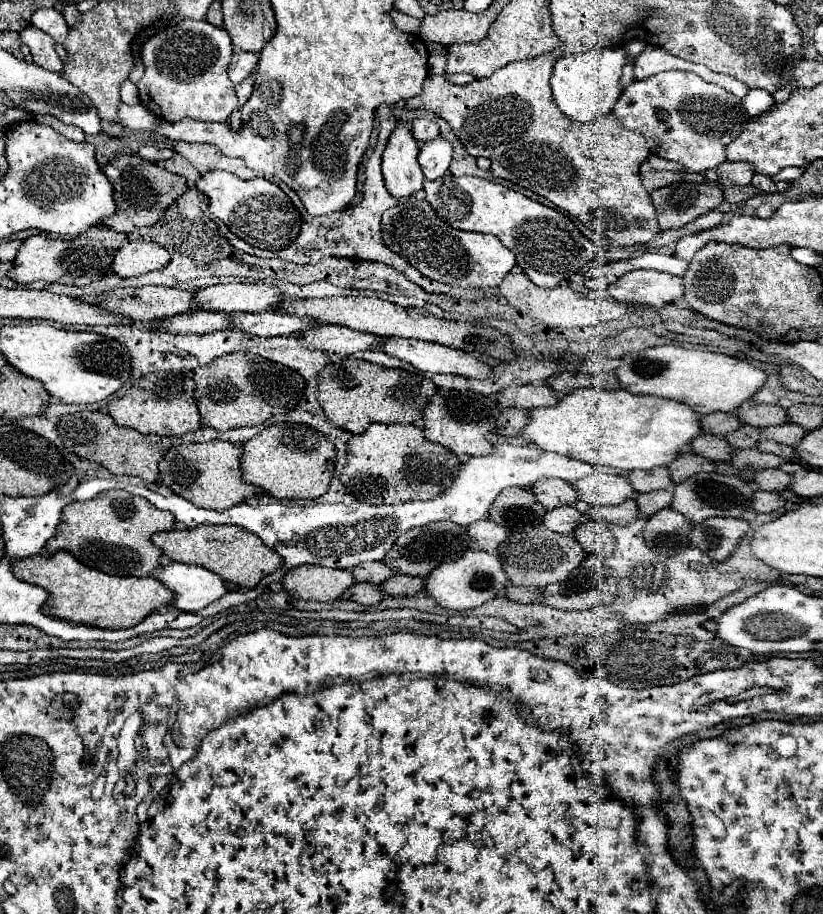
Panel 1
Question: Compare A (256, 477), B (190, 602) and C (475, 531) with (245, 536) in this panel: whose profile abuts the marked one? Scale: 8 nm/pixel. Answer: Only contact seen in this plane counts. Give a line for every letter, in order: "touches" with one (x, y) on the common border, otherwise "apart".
A: apart
B: touches (202, 567)
C: apart

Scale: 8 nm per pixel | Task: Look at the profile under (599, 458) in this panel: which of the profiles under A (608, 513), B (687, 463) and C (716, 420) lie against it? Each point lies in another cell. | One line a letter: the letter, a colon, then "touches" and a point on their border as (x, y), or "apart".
A: apart
B: touches (677, 457)
C: touches (699, 424)

